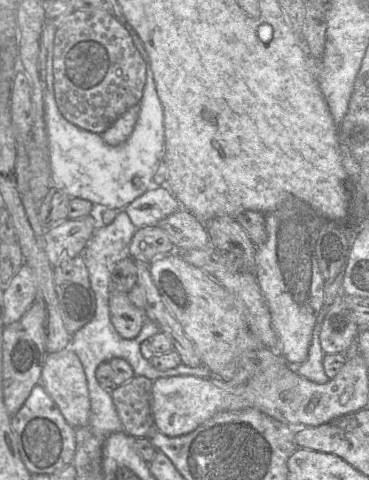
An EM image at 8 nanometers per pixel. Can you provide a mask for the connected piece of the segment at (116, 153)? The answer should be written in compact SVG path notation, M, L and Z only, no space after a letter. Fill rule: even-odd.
M45 20L44 44L47 49L47 88L44 100L44 118L47 126L48 148L52 186L64 191L71 198L81 198L91 201L97 210L104 208L120 209L127 207L135 199L143 195L158 169L160 161L165 158L166 136L164 126L164 109L157 94L150 62L145 62L146 82L140 101L140 113L130 137L118 146L107 144L100 134L82 129L69 122L60 112L53 86L53 51L57 28L51 21ZM140 177L139 186L133 184L133 178Z

